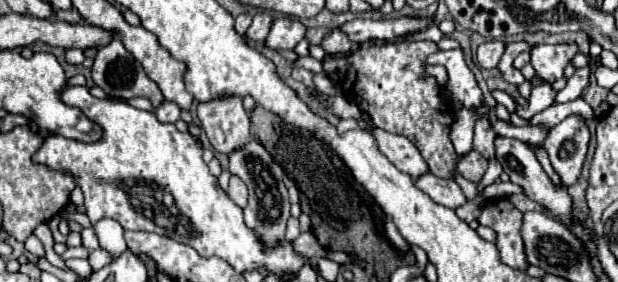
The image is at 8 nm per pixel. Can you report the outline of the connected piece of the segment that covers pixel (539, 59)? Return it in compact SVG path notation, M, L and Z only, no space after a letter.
M562 42L562 44L536 44L530 48L536 74L540 74L546 82L554 82L562 78L566 64L578 54L576 42Z

